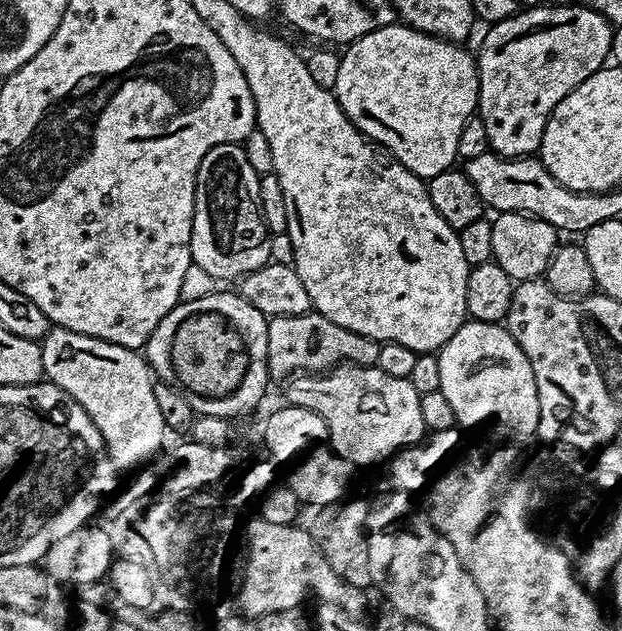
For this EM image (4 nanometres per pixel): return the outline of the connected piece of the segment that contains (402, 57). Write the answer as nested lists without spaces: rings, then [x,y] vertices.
[[[405,24],[373,30],[341,51],[340,72],[332,93],[352,124],[371,143],[377,144],[383,151],[390,150],[389,157],[418,178],[435,178],[455,165],[464,120],[475,117],[478,108],[478,63],[475,55],[471,51],[469,54],[466,48],[465,45],[445,42],[443,38],[413,30]]]

